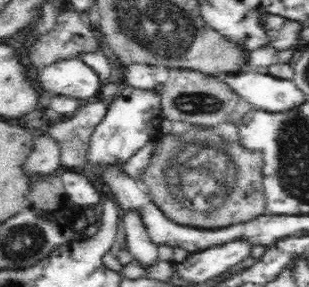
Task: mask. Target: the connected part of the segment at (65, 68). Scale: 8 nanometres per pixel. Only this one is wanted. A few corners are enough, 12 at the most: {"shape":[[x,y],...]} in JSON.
{"shape":[[80,56],[60,59],[40,72],[38,86],[83,102],[104,84]]}

